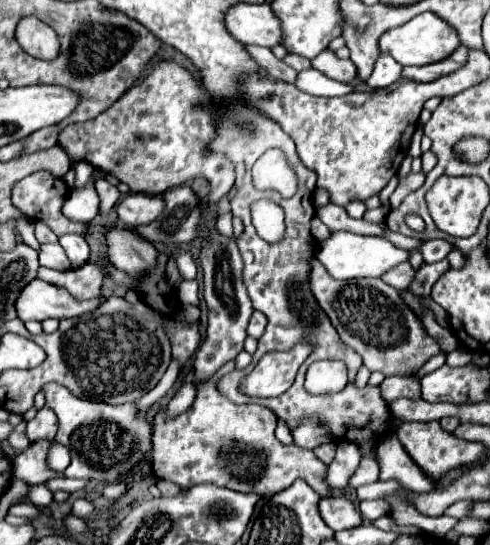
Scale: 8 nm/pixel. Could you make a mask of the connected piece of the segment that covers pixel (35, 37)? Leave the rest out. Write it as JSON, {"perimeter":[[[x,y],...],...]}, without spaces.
{"perimeter":[[[30,16],[30,18],[20,20],[18,26],[20,26],[18,44],[28,54],[32,54],[36,58],[44,58],[44,60],[52,60],[58,54],[58,36],[48,24]]]}

